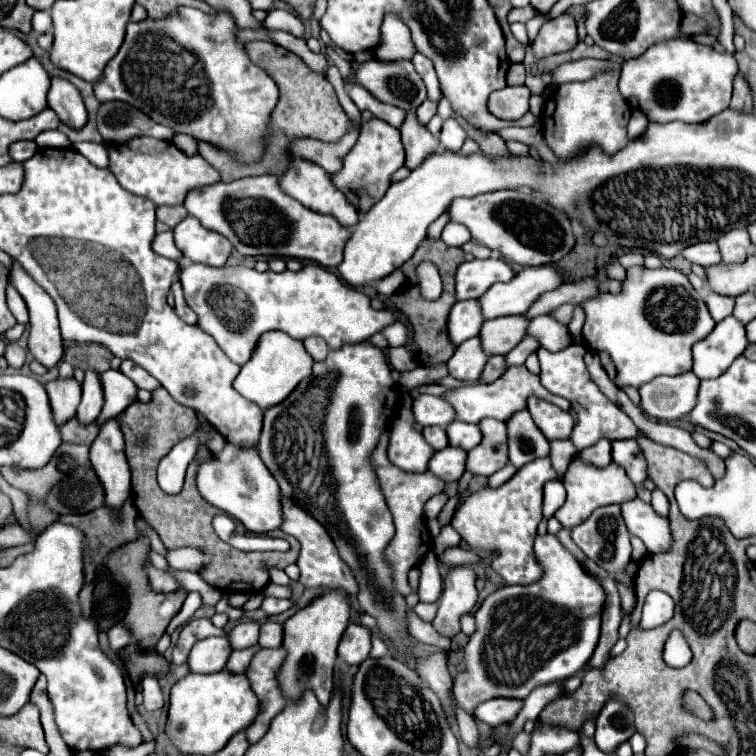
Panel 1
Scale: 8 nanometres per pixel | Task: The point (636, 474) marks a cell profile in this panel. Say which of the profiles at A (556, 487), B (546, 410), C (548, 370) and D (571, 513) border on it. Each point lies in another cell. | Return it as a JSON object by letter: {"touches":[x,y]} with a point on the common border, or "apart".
{"A":"apart","B":"apart","C":{"touches":[622,438]},"D":{"touches":[625,472]}}

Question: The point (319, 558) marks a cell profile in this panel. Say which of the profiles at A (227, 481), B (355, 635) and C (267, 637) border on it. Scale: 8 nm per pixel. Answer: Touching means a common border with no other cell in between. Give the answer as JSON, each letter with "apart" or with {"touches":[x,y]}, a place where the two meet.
{"A":{"touches":[282,511]},"B":"apart","C":"apart"}

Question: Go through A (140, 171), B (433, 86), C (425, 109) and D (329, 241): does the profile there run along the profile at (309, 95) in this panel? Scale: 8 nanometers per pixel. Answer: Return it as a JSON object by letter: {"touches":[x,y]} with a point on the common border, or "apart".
{"A":{"touches":[211,165]},"B":"apart","C":"apart","D":{"touches":[234,180]}}

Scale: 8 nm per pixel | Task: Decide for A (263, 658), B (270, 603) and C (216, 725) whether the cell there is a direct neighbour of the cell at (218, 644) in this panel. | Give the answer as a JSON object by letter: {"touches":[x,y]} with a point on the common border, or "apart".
{"A":"apart","B":"apart","C":{"touches":[208,672]}}

